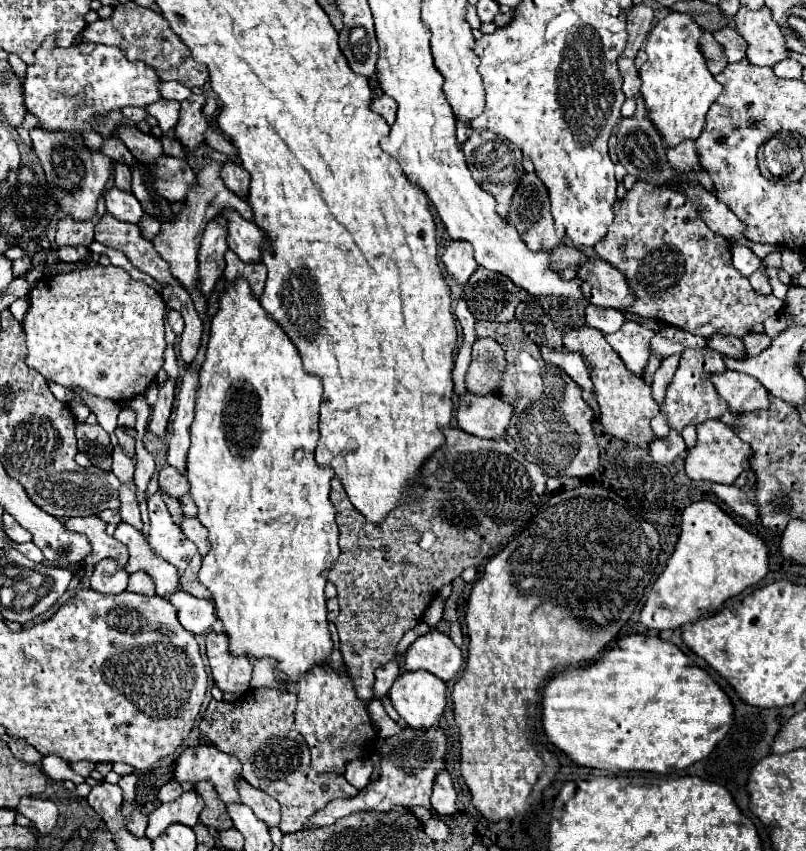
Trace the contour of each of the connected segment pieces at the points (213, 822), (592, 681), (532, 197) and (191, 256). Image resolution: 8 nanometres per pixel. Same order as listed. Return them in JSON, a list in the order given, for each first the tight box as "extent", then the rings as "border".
[{"extent":[196,781,232,831],"border":[[[200,781],[196,783],[196,791],[206,803],[200,813],[200,821],[208,827],[214,827],[216,831],[224,831],[232,827],[232,819],[228,819],[228,813],[226,813],[226,803],[220,801],[214,785],[210,781]]]},{"extent":[542,635,734,773],"border":[[[628,635],[618,639],[618,643],[608,649],[596,663],[580,667],[580,669],[564,669],[560,673],[554,673],[552,679],[546,683],[544,693],[542,693],[542,727],[546,733],[548,743],[558,747],[562,753],[566,753],[576,765],[580,767],[594,767],[594,769],[604,769],[610,773],[620,773],[620,771],[648,771],[648,773],[670,773],[670,771],[680,771],[690,767],[692,763],[704,759],[710,755],[712,747],[728,733],[728,727],[732,725],[732,713],[734,707],[726,693],[716,685],[716,681],[700,667],[690,663],[690,657],[686,657],[674,643],[662,641],[656,635]]]},{"extent":[506,173,564,251],"border":[[[534,173],[522,175],[516,195],[512,197],[512,205],[510,205],[506,221],[518,229],[518,235],[522,237],[522,241],[528,245],[530,251],[552,251],[556,245],[560,245],[560,241],[564,237],[564,229],[556,229],[552,223],[548,191]]]},{"extent":[154,163,252,291],"border":[[[208,163],[204,165],[204,169],[200,169],[196,173],[196,185],[188,189],[186,201],[184,201],[184,209],[178,215],[172,215],[172,219],[162,223],[160,233],[154,237],[154,247],[158,251],[158,255],[170,265],[170,273],[190,291],[192,287],[196,287],[196,251],[200,247],[200,235],[206,227],[208,221],[212,221],[224,207],[232,207],[234,211],[238,211],[244,219],[252,221],[252,211],[246,205],[244,199],[232,195],[232,191],[228,191],[224,187],[224,181],[220,179],[220,169],[222,163]]]}]

